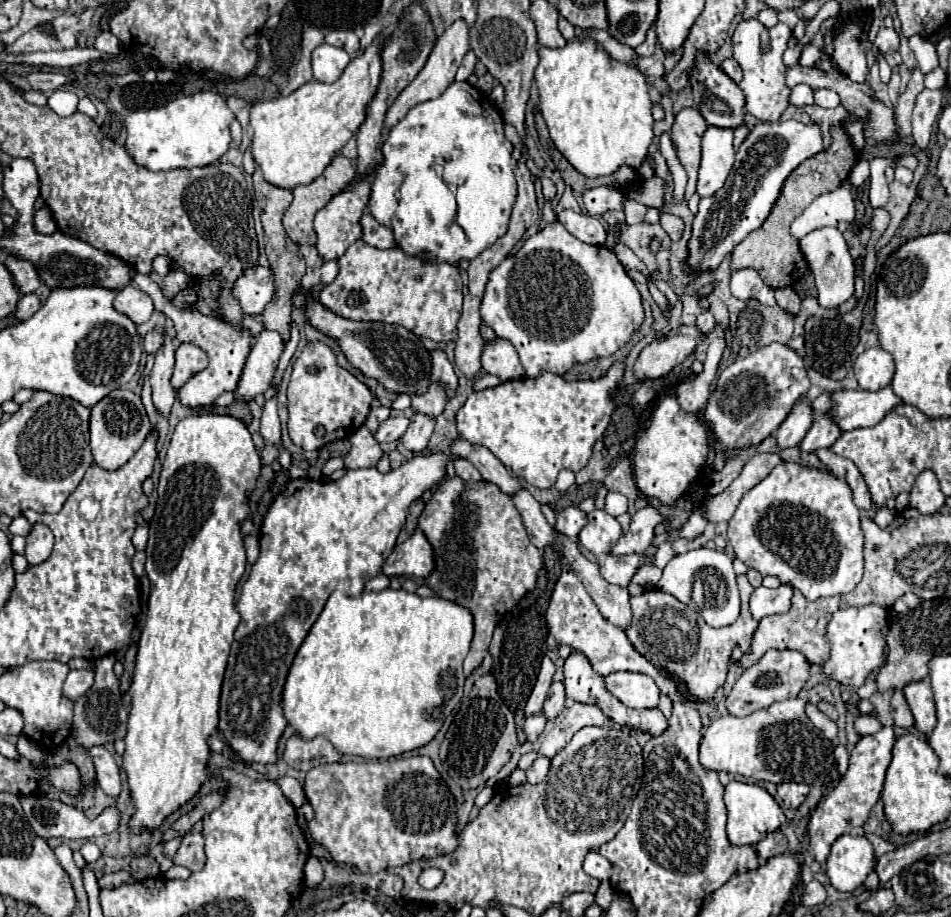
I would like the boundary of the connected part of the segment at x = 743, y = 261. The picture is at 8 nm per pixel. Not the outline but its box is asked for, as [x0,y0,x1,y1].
[732,124,858,288]

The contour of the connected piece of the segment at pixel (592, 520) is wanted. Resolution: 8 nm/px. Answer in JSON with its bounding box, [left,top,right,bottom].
[580,510,622,556]

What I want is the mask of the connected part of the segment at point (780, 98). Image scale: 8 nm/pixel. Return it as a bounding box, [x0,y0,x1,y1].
[732,20,792,122]

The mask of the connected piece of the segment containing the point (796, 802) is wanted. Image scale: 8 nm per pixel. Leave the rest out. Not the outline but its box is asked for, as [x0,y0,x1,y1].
[778,782,808,810]

